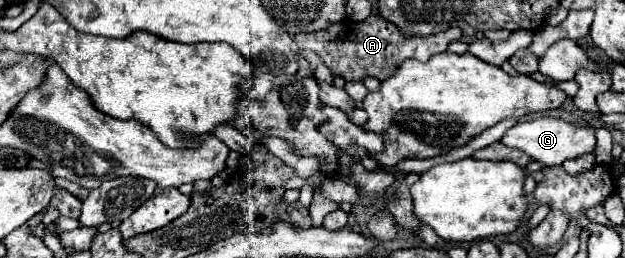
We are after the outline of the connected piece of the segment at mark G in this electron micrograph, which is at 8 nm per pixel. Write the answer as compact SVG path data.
M539 117L535 121L517 123L503 135L501 141L505 145L525 151L529 157L533 157L535 161L549 165L549 167L563 165L563 161L567 161L567 159L577 159L585 153L595 151L595 133L591 127L579 127L575 123L567 123L563 119L553 119L553 117Z

